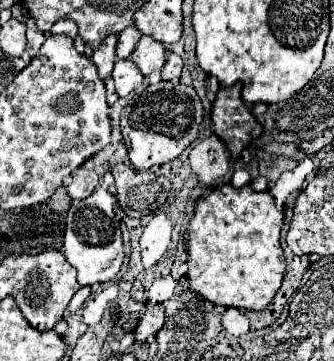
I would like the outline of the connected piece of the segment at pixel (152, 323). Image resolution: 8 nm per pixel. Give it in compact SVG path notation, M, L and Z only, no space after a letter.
M160 304L148 308L134 330L136 342L148 342L150 338L154 338L160 332L162 326L164 326L164 308Z

